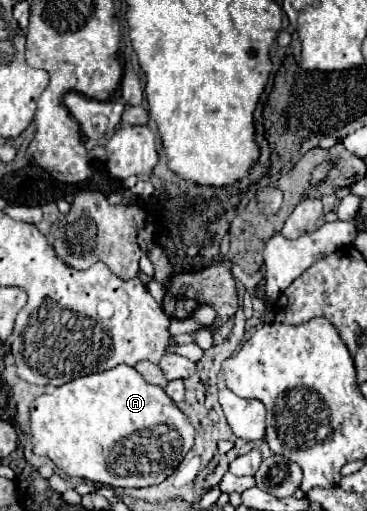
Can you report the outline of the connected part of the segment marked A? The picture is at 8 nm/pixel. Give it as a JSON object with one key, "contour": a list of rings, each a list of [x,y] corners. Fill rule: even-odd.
{"contour":[[[128,365],[74,379],[52,393],[40,395],[30,407],[32,447],[36,455],[48,457],[64,477],[80,477],[110,487],[150,487],[162,483],[176,471],[194,445],[194,425],[176,407],[162,387],[150,385]]]}

